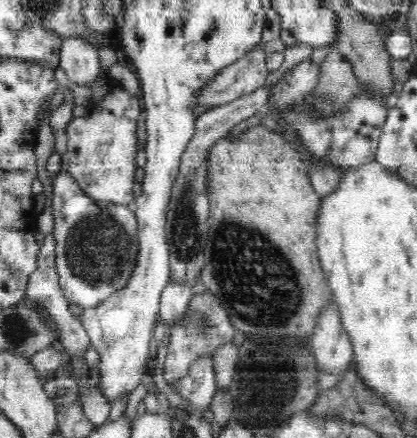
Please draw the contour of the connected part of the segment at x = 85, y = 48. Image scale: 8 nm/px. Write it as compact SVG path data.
M81 37L62 40L58 66L64 69L69 82L90 86L100 79L99 47Z

